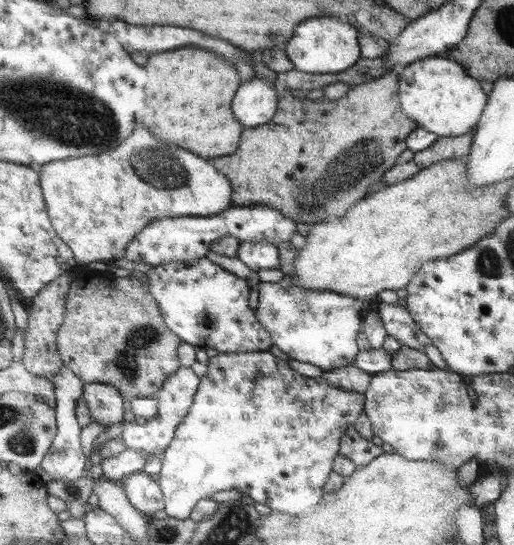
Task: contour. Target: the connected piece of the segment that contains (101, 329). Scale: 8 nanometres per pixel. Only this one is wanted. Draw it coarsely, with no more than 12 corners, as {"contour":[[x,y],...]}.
{"contour":[[82,270],[64,365],[126,400],[156,397],[183,341],[147,283]]}

